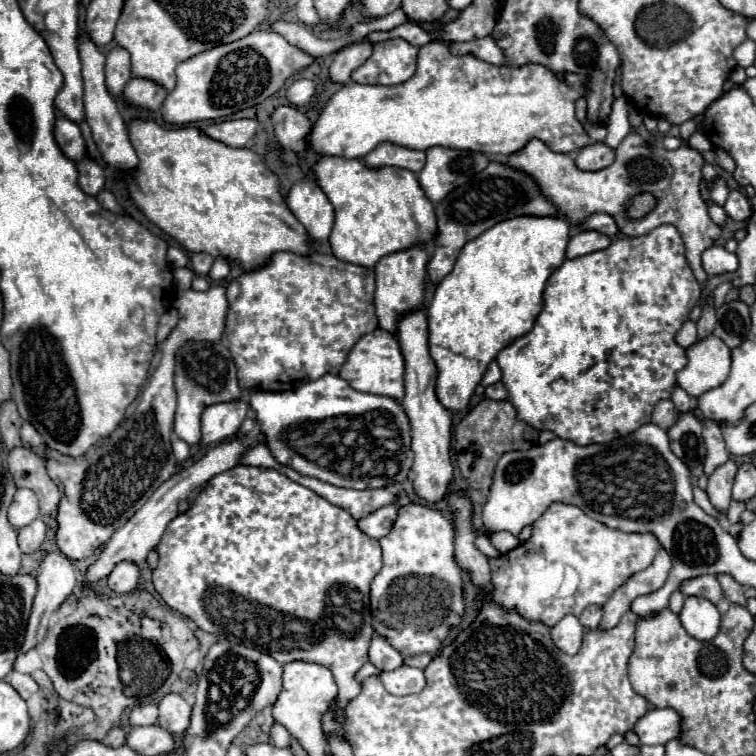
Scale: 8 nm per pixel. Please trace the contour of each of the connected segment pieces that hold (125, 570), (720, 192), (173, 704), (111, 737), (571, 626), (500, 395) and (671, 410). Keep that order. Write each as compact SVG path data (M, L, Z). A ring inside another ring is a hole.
M120 562L108 576L108 586L118 594L136 592L140 584L140 568L132 562Z
M716 176L714 178L714 184L712 184L712 188L710 188L710 198L712 198L712 202L716 202L716 204L724 204L726 202L726 198L728 198L728 192L730 192L730 188L728 188L728 184L726 184L726 180L722 178L722 176Z
M168 694L158 704L160 708L160 726L170 730L172 734L180 734L190 724L192 706L180 694Z
M114 726L114 728L112 728L108 734L106 734L104 744L114 746L114 748L118 748L118 746L126 744L126 730L124 730L122 726Z
M568 614L564 616L556 626L552 626L552 640L554 644L566 652L566 654L576 654L584 636L584 626L578 622L576 616Z
M496 382L496 384L488 386L484 394L486 394L486 398L490 398L490 400L506 400L506 398L508 398L508 392L506 392L506 388L504 388L502 382Z
M660 400L656 404L656 408L654 408L654 412L652 412L652 420L650 422L660 426L660 428L664 428L664 430L668 430L674 424L676 416L678 414L676 414L676 408L674 408L672 400Z

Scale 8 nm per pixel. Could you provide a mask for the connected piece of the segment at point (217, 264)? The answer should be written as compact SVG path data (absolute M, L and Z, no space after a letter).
M218 256L218 258L214 258L210 278L212 280L222 280L222 278L226 278L230 274L230 270L232 270L232 262L228 258L224 258L224 256Z

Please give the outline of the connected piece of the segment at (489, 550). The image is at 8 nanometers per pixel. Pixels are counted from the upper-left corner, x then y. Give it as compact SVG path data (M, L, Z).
M484 534L476 538L476 548L478 548L480 552L484 552L488 558L498 558L498 556L500 556L500 552L490 544L488 536L484 536Z

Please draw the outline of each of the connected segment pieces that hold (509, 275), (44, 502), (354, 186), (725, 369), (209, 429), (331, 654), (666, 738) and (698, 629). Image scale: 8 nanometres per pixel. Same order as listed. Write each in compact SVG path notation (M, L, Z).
M516 216L502 220L488 228L478 238L468 242L452 268L452 272L438 284L434 300L426 312L430 354L438 366L436 394L438 400L452 412L466 408L474 388L480 384L486 366L512 340L526 334L542 310L542 294L548 276L566 260L566 244L570 238L570 224L560 216Z
M28 446L10 450L8 470L12 472L18 488L30 488L36 492L36 496L40 500L42 516L52 516L58 510L58 504L62 498L60 488L48 476L44 458L36 450L32 450Z
M324 156L312 172L330 204L334 206L334 226L330 234L332 252L338 260L374 268L374 264L392 252L406 250L414 244L426 244L434 238L436 216L432 202L424 196L418 180L410 170L380 166L370 168L364 160L346 160Z
M714 334L686 348L686 358L688 364L676 374L676 382L694 398L720 386L730 374L730 348Z
M244 400L208 406L202 414L202 442L216 444L238 434L246 412L248 404Z
M240 464L210 480L206 484L206 488L200 490L200 494L194 498L188 512L176 516L168 524L168 528L156 548L160 554L160 562L154 570L152 582L154 582L156 592L162 596L162 600L174 612L190 618L204 632L216 634L220 638L226 636L234 644L244 644L248 648L256 648L256 650L272 656L280 664L286 664L292 660L306 660L306 662L318 662L318 664L328 666L338 684L340 706L344 706L346 702L350 702L352 698L356 698L360 694L360 684L354 678L346 676L346 654L368 654L368 644L374 634L372 616L370 616L370 582L382 568L382 550L380 550L378 540L360 532L356 520L344 508L330 504L328 500L324 500L322 496L312 492L310 488L292 482L284 474L272 472L272 468L254 468L254 466Z
M656 708L638 720L634 732L640 736L640 744L666 744L682 736L680 714L672 708Z
M688 596L684 600L682 612L678 614L684 630L698 638L698 640L710 640L718 634L720 626L720 612L718 608L704 598L698 596Z

